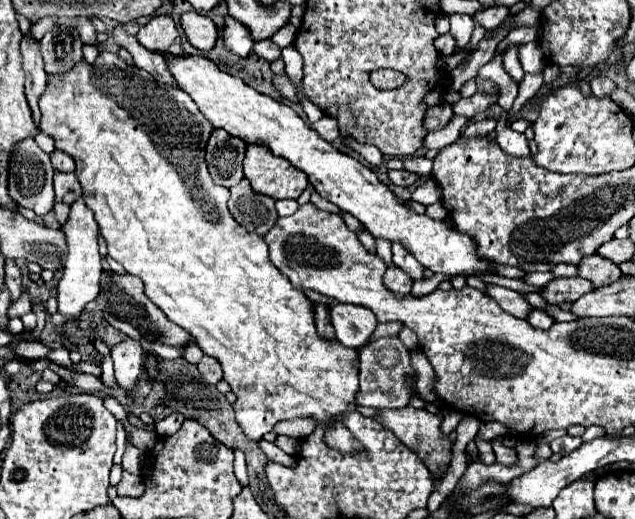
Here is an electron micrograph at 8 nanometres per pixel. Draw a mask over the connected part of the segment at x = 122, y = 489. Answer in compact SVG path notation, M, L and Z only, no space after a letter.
M123 471L123 477L121 477L119 485L117 485L117 491L119 491L121 497L133 497L133 499L135 499L135 497L141 497L141 495L143 495L145 487L143 487L143 483L139 481L139 477Z

